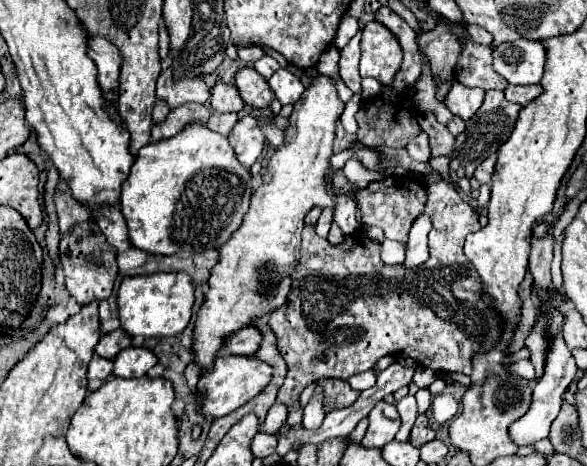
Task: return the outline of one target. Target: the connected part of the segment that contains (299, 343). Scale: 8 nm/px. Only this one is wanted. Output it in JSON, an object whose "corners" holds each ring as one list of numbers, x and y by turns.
{"corners":[[426,182,426,214,432,214,430,234,430,258,416,270,400,266,382,266,380,244,370,242,362,234,350,234,338,246,320,238,314,226,306,226,302,234,300,262,292,274,292,290,286,306,270,314,270,326,278,338,278,348,288,364,288,376,278,392,278,402,288,406,288,426,302,422,300,394,302,390,318,382,320,378,350,378,352,374,374,368,374,364,388,354,406,354,418,362,418,366,432,368,434,372,458,372,472,374,472,358,476,352,490,352,498,346,504,332,504,320,492,308,492,300,484,294,480,276,472,266,466,266,462,252,464,238,470,232,480,230,474,208,456,192,448,182]]}

